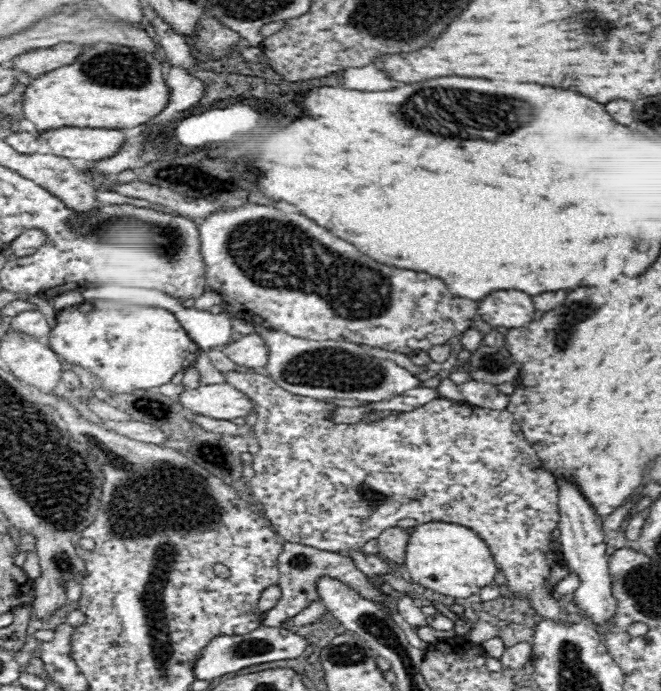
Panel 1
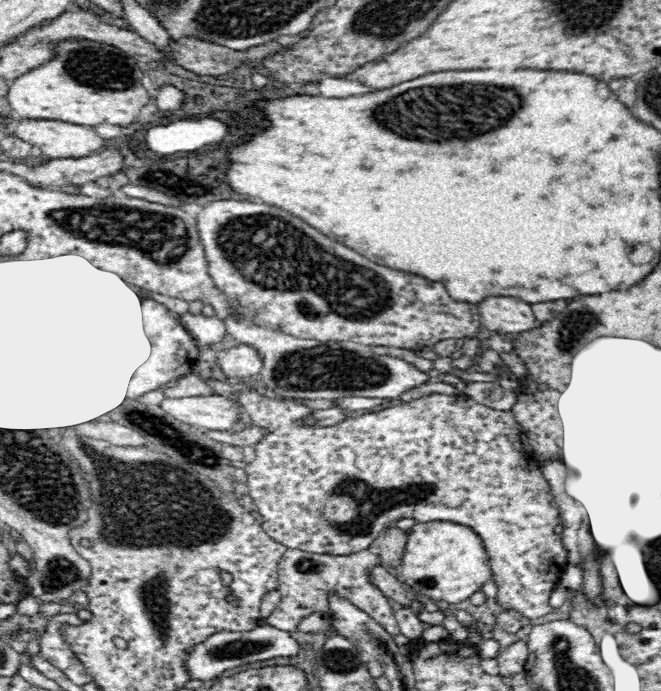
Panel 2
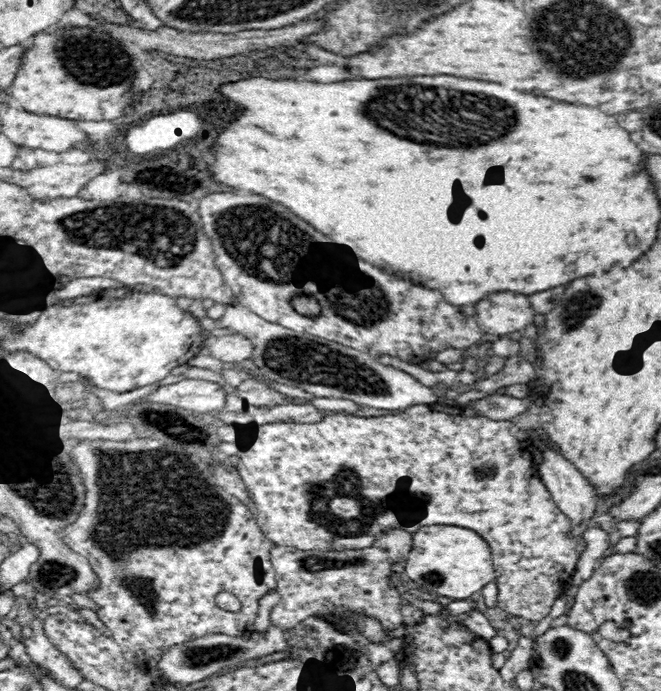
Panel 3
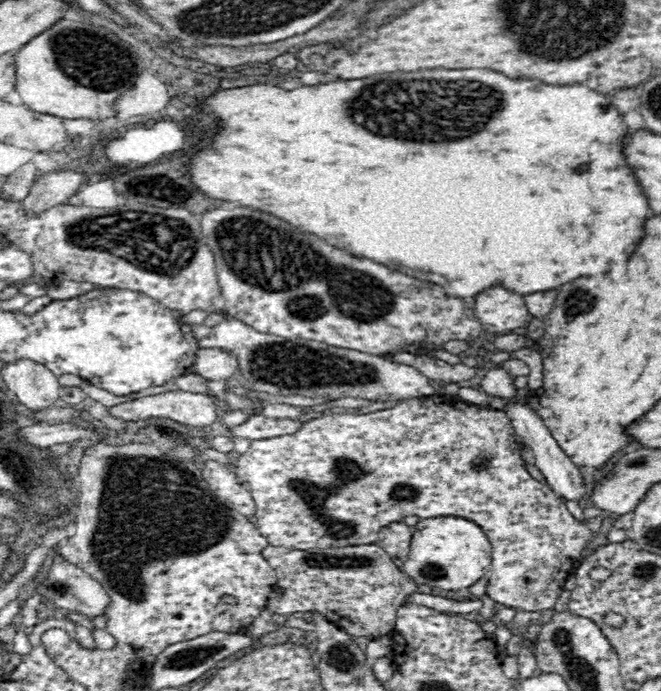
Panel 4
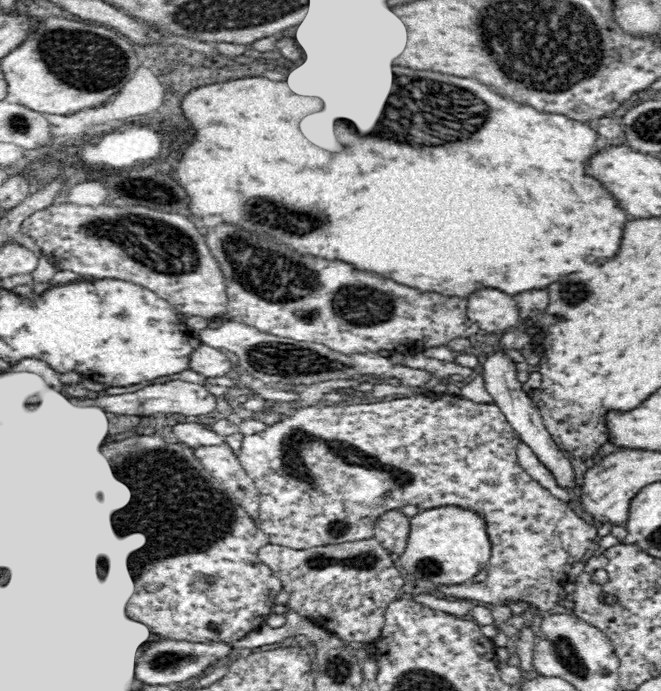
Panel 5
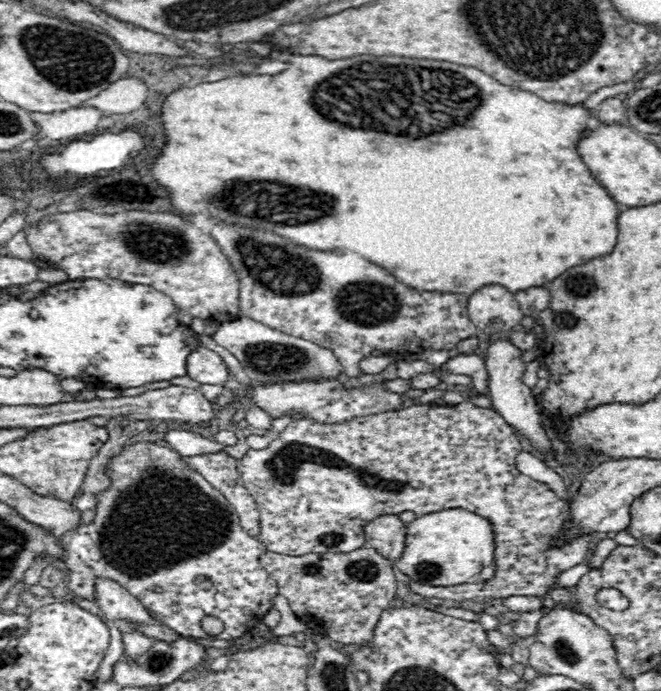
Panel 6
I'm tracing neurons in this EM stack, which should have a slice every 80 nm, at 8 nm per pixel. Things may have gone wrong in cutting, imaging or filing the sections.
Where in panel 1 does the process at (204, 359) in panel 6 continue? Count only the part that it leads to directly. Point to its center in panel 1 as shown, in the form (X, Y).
(249, 351)

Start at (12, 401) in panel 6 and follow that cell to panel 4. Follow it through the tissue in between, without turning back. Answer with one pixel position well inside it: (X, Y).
(34, 385)

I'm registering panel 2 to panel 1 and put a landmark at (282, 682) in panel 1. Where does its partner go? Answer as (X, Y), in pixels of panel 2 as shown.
(283, 684)

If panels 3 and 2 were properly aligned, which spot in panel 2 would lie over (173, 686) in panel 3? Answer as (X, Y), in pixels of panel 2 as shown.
(180, 685)

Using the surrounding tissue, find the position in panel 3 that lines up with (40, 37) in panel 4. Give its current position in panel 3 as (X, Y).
(33, 35)

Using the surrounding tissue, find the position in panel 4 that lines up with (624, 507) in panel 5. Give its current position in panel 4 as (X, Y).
(625, 506)

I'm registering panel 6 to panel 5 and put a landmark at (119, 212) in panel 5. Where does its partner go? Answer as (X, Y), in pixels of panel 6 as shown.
(113, 214)

